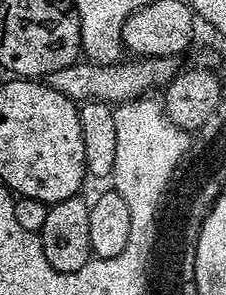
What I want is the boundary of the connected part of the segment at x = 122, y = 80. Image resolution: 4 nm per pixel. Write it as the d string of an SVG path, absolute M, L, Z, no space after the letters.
M170 56L131 57L118 63L77 61L65 69L57 69L45 77L47 86L76 101L98 101L118 105L152 94L154 87L166 88L177 74L176 60Z

